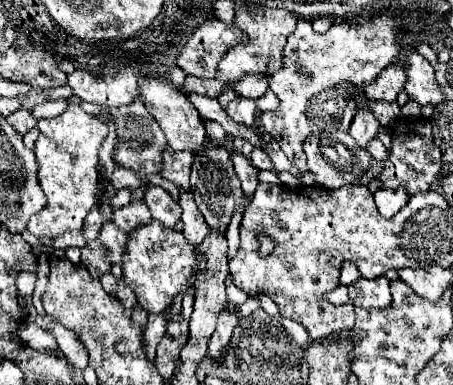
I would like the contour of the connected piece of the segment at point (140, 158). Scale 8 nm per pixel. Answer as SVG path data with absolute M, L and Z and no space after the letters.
M129 104L129 106L121 106L115 112L115 126L117 126L117 154L115 154L115 162L123 168L129 168L133 172L137 172L141 178L145 178L147 182L147 174L155 172L159 174L159 158L161 158L161 148L165 148L167 140L165 134L161 132L159 124L149 116L149 112L145 112L143 104Z

